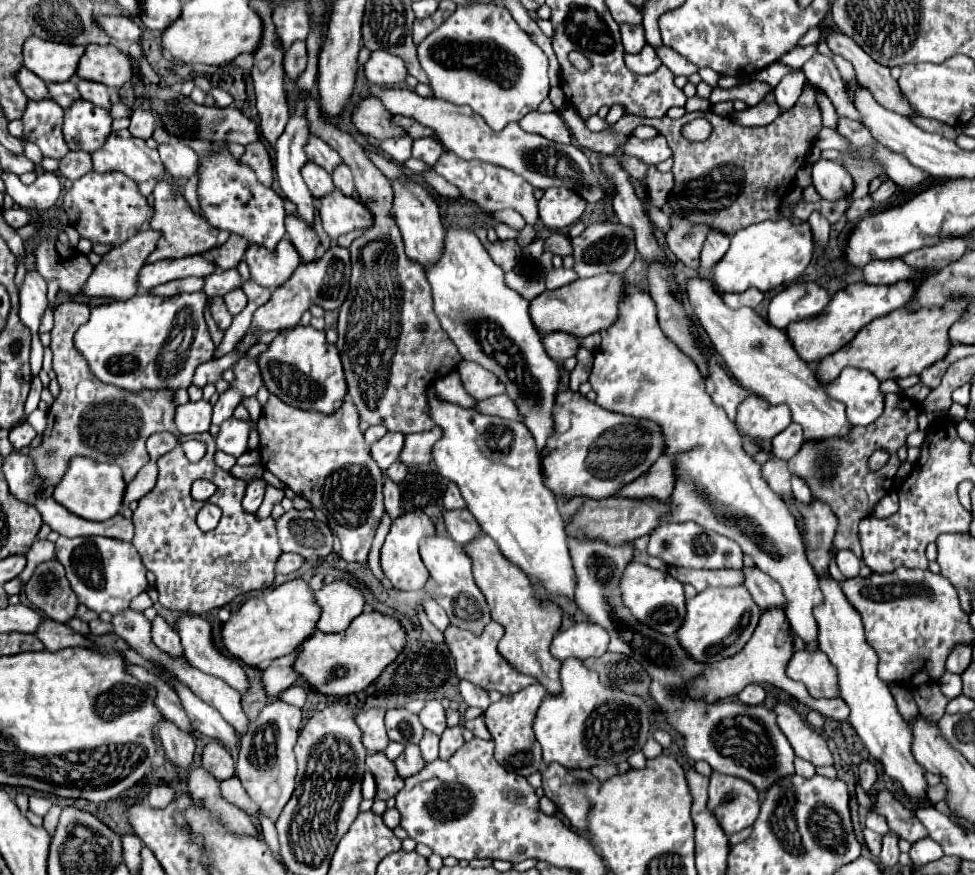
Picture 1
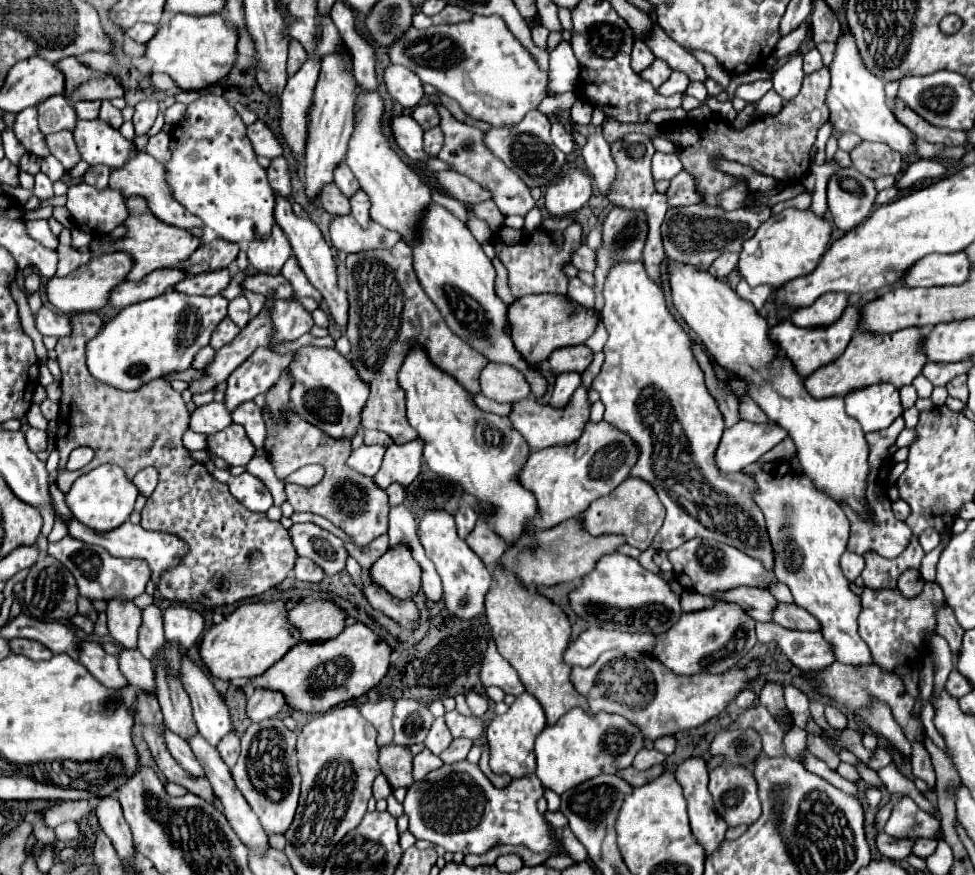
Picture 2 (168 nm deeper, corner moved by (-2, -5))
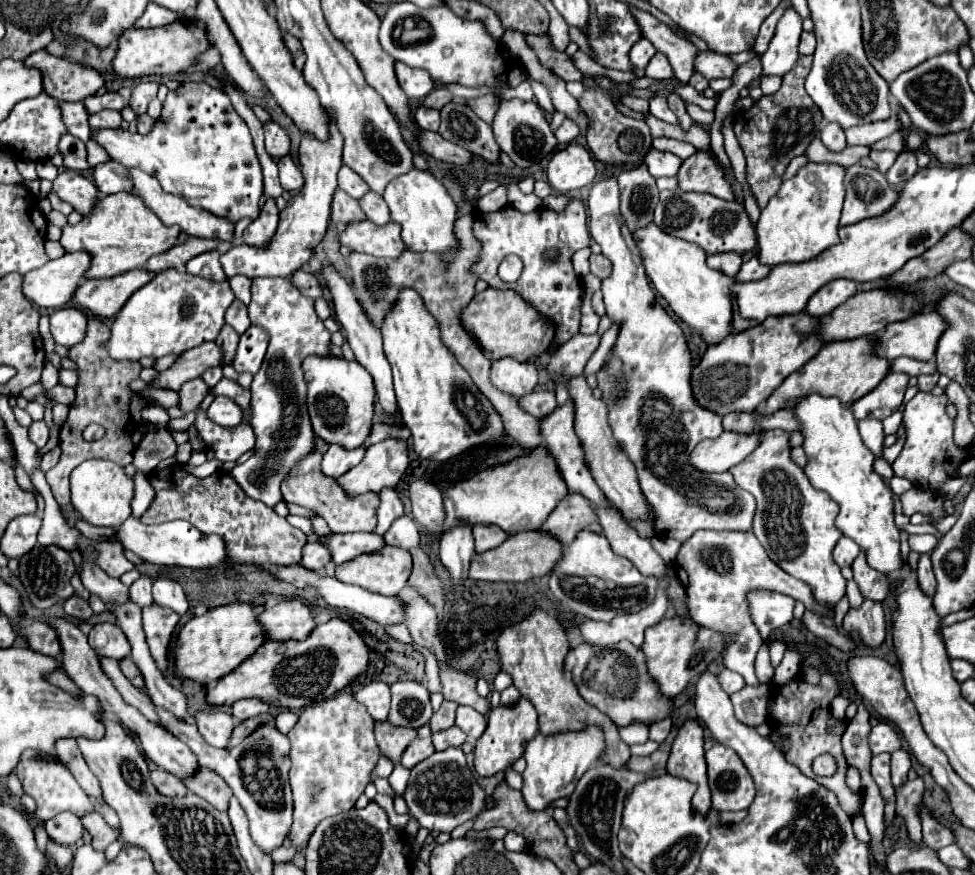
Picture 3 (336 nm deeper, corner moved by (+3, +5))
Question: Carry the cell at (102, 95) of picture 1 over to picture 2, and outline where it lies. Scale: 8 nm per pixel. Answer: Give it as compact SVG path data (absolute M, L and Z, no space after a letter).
M102 101L102 109L100 109L100 119L104 121L104 123L108 123L110 127L114 127L114 129L120 129L120 125L124 123L124 119L122 119L122 113L120 113L120 109L116 109L116 107L112 107L108 101Z

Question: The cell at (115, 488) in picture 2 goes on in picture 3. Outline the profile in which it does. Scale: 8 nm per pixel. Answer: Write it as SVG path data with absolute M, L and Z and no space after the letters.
M89 459L71 473L71 505L91 525L119 527L131 515L133 493L133 479L129 479L123 467L115 465L113 461Z

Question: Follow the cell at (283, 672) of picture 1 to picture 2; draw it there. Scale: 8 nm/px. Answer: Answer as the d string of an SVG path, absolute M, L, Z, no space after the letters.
M254 691L248 697L246 715L250 717L250 721L258 723L270 717L276 717L284 705L286 705L284 695L280 695L278 691Z

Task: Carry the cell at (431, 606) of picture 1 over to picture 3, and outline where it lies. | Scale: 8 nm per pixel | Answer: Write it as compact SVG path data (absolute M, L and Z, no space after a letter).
M407 515L398 518L389 527L389 531L383 535L385 545L395 545L403 549L419 546L421 534L417 525L419 524Z

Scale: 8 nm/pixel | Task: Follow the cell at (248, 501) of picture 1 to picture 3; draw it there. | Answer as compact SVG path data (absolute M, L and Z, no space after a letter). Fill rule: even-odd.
M259 277L251 285L253 299L249 303L249 319L269 333L269 349L259 373L251 385L251 427L257 435L255 455L235 465L229 473L237 485L251 497L269 507L281 501L281 479L307 453L313 451L313 431L305 405L305 379L301 361L307 355L327 355L331 333L313 309L313 299L301 295L283 277ZM281 457L281 461L277 459Z

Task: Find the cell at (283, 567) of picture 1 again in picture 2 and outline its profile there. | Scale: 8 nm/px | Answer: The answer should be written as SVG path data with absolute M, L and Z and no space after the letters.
M298 557L294 573L296 573L296 579L308 581L308 583L320 583L326 577L326 573L316 563L312 563L312 559L306 559L306 557Z

